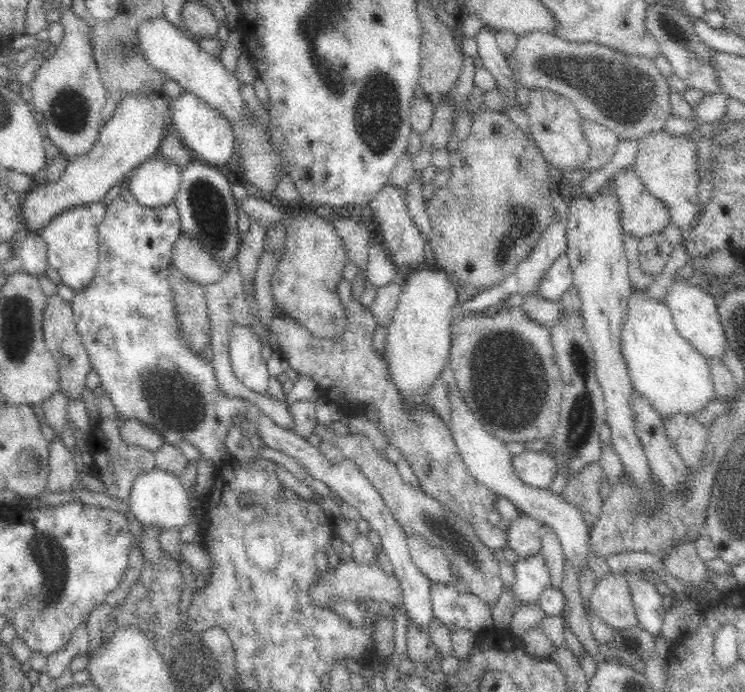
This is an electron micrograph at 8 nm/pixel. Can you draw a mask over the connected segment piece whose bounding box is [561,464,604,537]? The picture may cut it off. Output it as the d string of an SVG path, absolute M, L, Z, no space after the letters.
M594 464L568 482L561 495L564 503L576 507L576 511L584 515L583 521L589 537L592 536L594 528L598 526L598 518L603 510L604 500L599 492L602 476L601 466Z

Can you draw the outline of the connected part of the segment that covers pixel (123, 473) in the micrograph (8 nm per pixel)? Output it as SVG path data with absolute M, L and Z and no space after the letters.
M116 411L114 417L104 418L100 416L92 423L88 433L83 437L83 446L92 456L92 464L88 471L96 476L104 489L102 494L114 500L129 501L129 495L136 478L140 474L154 470L155 454L136 444L127 444L122 435L122 428L129 422L124 414Z

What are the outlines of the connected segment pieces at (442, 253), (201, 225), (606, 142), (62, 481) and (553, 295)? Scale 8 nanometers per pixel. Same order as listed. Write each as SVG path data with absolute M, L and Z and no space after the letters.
M484 110L476 116L476 120L472 120L471 132L461 142L459 148L450 152L449 166L451 166L451 177L448 184L434 192L431 199L426 203L430 223L432 224L432 232L430 233L432 235L431 247L433 248L434 256L432 266L447 273L457 284L473 286L479 291L488 290L492 286L502 284L510 274L516 272L516 268L532 252L534 245L538 243L542 232L548 226L551 210L554 209L548 200L550 184L552 184L548 179L550 178L548 173L549 165L542 154L538 152L538 149L530 143L530 140L517 128L508 115L504 115L501 111Z
M193 160L182 169L181 185L174 204L180 218L181 233L195 238L217 260L224 275L230 270L230 264L236 263L241 244L235 186L216 166Z
M582 121L580 128L588 141L588 156L579 169L592 174L608 164L616 150L617 136L605 126L595 122Z
M54 438L49 447L47 490L63 493L74 487L79 476L75 465L71 449L60 438Z
M562 254L538 281L535 286L535 294L549 301L560 301L571 284L572 275L569 260L565 254Z

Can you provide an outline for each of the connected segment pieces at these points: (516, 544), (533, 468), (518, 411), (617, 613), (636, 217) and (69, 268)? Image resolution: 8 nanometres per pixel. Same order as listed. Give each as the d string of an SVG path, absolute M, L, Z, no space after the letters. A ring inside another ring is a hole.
M527 515L518 516L508 525L505 547L512 552L511 558L534 556L541 548L541 522Z
M530 450L514 456L513 470L524 485L537 490L547 489L557 473L555 462L547 452Z
M511 306L487 313L468 314L452 320L450 366L466 405L483 423L489 434L504 445L550 439L559 422L563 380L556 364L550 329L532 320L522 306Z
M622 573L606 574L596 581L591 594L591 610L616 631L628 630L639 624L628 583Z
M631 167L618 171L615 177L624 233L637 240L650 234L663 235L672 226L670 207L646 190Z
M95 202L57 214L41 230L47 250L47 266L57 270L60 284L78 292L92 282L99 262L97 236L104 218L105 204Z

